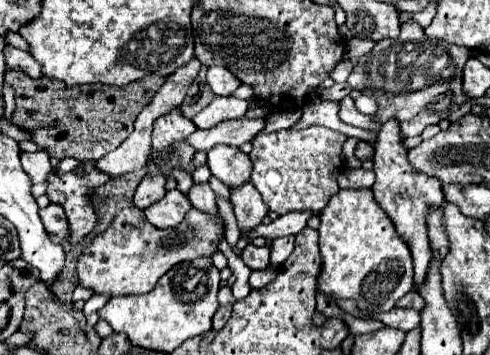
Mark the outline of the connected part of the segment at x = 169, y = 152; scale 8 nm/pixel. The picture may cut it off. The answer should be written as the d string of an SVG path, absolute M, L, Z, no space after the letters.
M175 107L171 113L161 115L161 119L153 123L153 127L155 127L151 135L153 151L159 151L163 155L163 159L159 159L157 165L161 169L183 167L187 171L193 171L191 157L195 149L185 143L185 137L197 131L197 127L191 119L187 119L181 113L181 107Z

